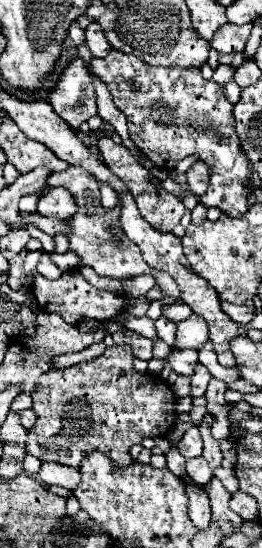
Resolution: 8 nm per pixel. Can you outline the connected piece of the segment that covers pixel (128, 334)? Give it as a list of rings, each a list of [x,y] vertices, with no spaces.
[[[121,330],[121,332],[113,334],[113,340],[115,340],[115,344],[127,344],[127,346],[131,346],[135,358],[151,360],[153,342],[149,338],[137,334],[137,332],[131,332],[131,330]]]

